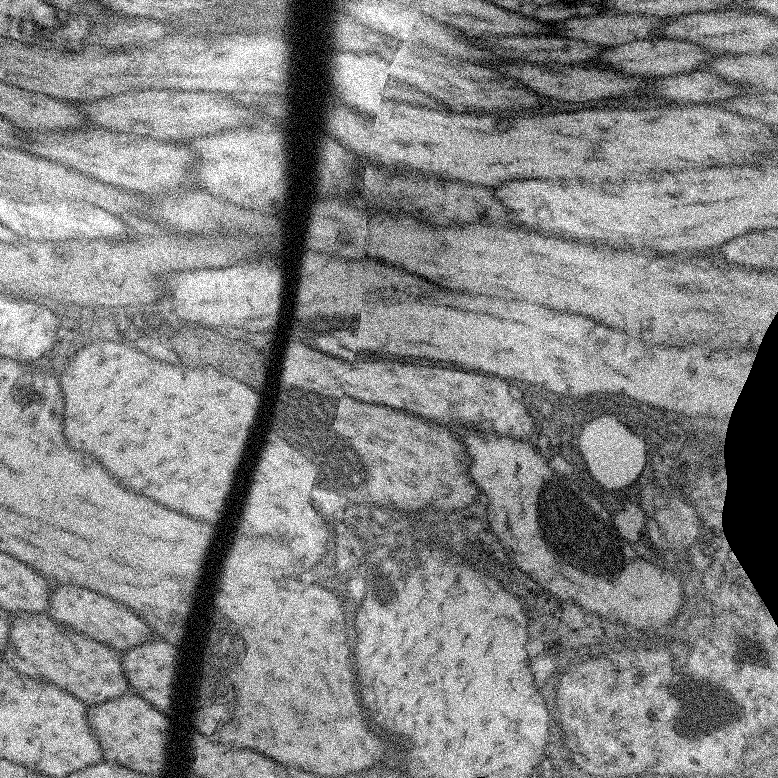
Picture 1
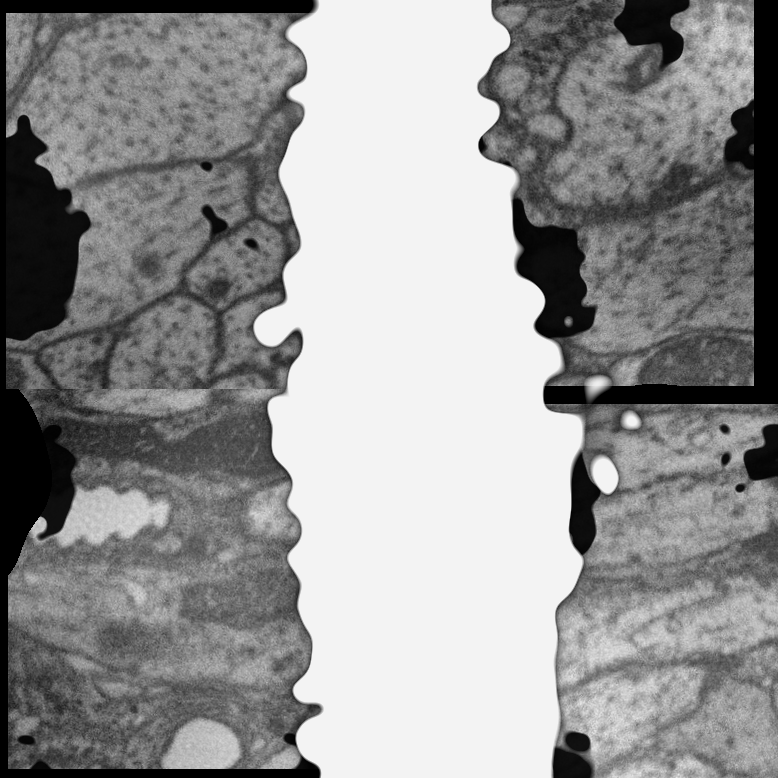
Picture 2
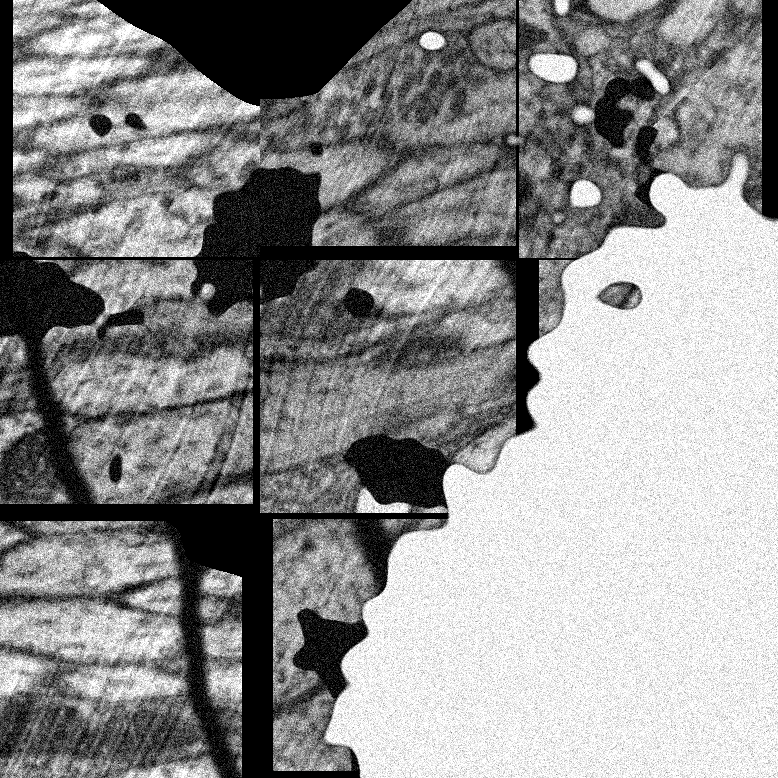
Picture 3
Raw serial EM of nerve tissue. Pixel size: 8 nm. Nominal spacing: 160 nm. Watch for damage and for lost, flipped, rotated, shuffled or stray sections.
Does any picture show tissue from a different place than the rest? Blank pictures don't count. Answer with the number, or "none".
none

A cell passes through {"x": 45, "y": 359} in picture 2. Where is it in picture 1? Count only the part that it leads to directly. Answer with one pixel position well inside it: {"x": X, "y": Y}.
{"x": 241, "y": 773}

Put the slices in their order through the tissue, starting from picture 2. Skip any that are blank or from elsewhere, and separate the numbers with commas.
2, 3, 1

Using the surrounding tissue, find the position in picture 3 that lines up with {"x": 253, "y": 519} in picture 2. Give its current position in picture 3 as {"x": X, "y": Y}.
{"x": 449, "y": 274}

